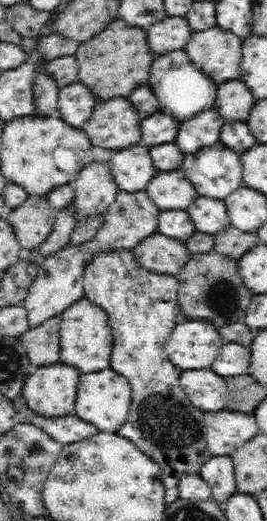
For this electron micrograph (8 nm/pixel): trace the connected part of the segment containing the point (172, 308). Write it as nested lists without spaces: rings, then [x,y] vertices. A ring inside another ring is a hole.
[[[130,251],[100,255],[84,276],[85,296],[102,308],[108,319],[112,335],[110,368],[122,374],[132,390],[130,412],[116,433],[132,440],[162,468],[166,504],[178,500],[180,478],[199,475],[201,466],[213,457],[206,448],[207,417],[186,400],[178,384],[183,371],[164,352],[166,340],[176,325],[186,320],[177,302],[178,286],[175,276],[140,268]]]

